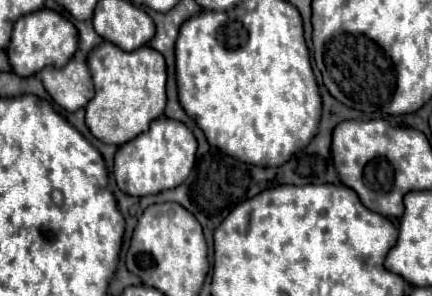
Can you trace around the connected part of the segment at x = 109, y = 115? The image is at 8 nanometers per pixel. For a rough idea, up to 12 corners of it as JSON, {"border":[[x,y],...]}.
{"border":[[103,41],[87,53],[85,123],[123,145],[167,101],[165,57]]}

